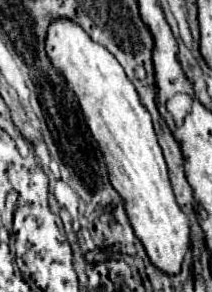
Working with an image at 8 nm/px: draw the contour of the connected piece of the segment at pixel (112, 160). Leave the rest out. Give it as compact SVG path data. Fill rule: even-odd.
M69 20L51 22L45 48L53 66L65 76L79 100L85 122L105 156L109 180L121 194L129 222L143 242L147 256L159 270L177 274L189 248L189 222L175 202L151 116L141 104L135 86L127 80L117 58Z

